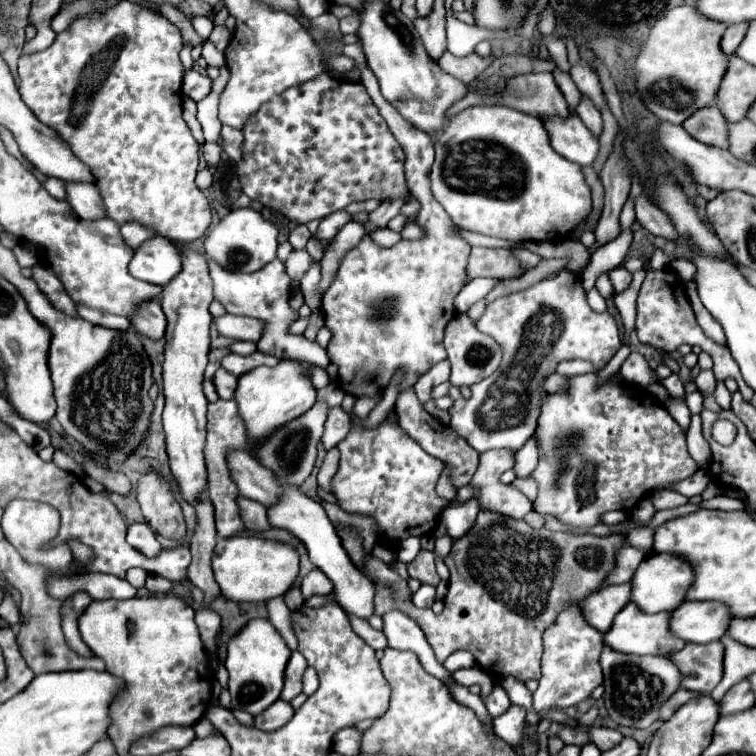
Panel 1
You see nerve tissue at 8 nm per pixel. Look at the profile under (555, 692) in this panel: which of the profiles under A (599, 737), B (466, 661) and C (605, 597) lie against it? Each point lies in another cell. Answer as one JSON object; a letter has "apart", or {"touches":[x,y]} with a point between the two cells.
{"A":"apart","B":"apart","C":{"touches":[586,620]}}

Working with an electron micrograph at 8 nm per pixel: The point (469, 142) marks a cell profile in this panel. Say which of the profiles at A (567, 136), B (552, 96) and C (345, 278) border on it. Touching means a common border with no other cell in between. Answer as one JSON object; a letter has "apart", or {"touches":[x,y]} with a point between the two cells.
{"A":{"touches":[553,147]},"B":{"touches":[499,103]},"C":{"touches":[434,195]}}

